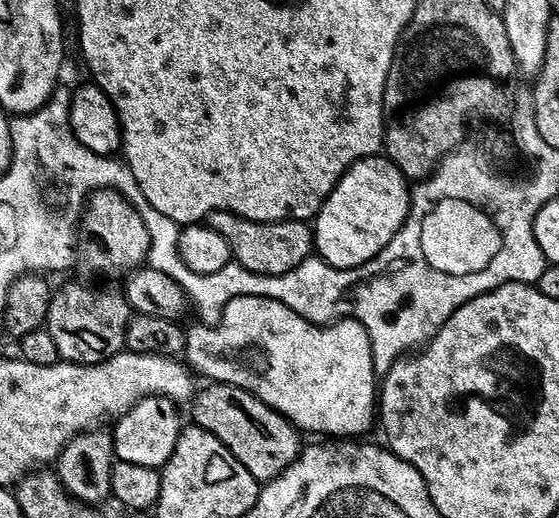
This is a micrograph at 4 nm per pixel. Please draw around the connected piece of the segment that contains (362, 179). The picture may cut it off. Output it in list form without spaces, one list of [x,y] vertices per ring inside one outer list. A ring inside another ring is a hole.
[[[385,155],[363,157],[350,165],[344,174],[340,176],[338,184],[329,191],[322,207],[314,218],[314,253],[326,263],[330,263],[336,269],[353,269],[364,265],[402,227],[402,223],[408,214],[410,200],[410,181],[404,177],[402,171]]]

